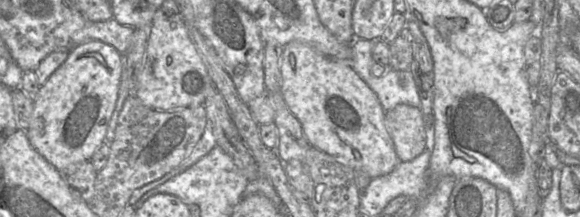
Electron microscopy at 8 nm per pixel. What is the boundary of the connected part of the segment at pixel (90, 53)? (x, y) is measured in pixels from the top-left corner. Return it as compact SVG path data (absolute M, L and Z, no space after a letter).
M90 40L72 49L61 66L40 86L33 99L33 113L26 134L31 145L58 171L74 163L89 161L105 141L118 98L123 63L123 55L115 47L99 40Z

